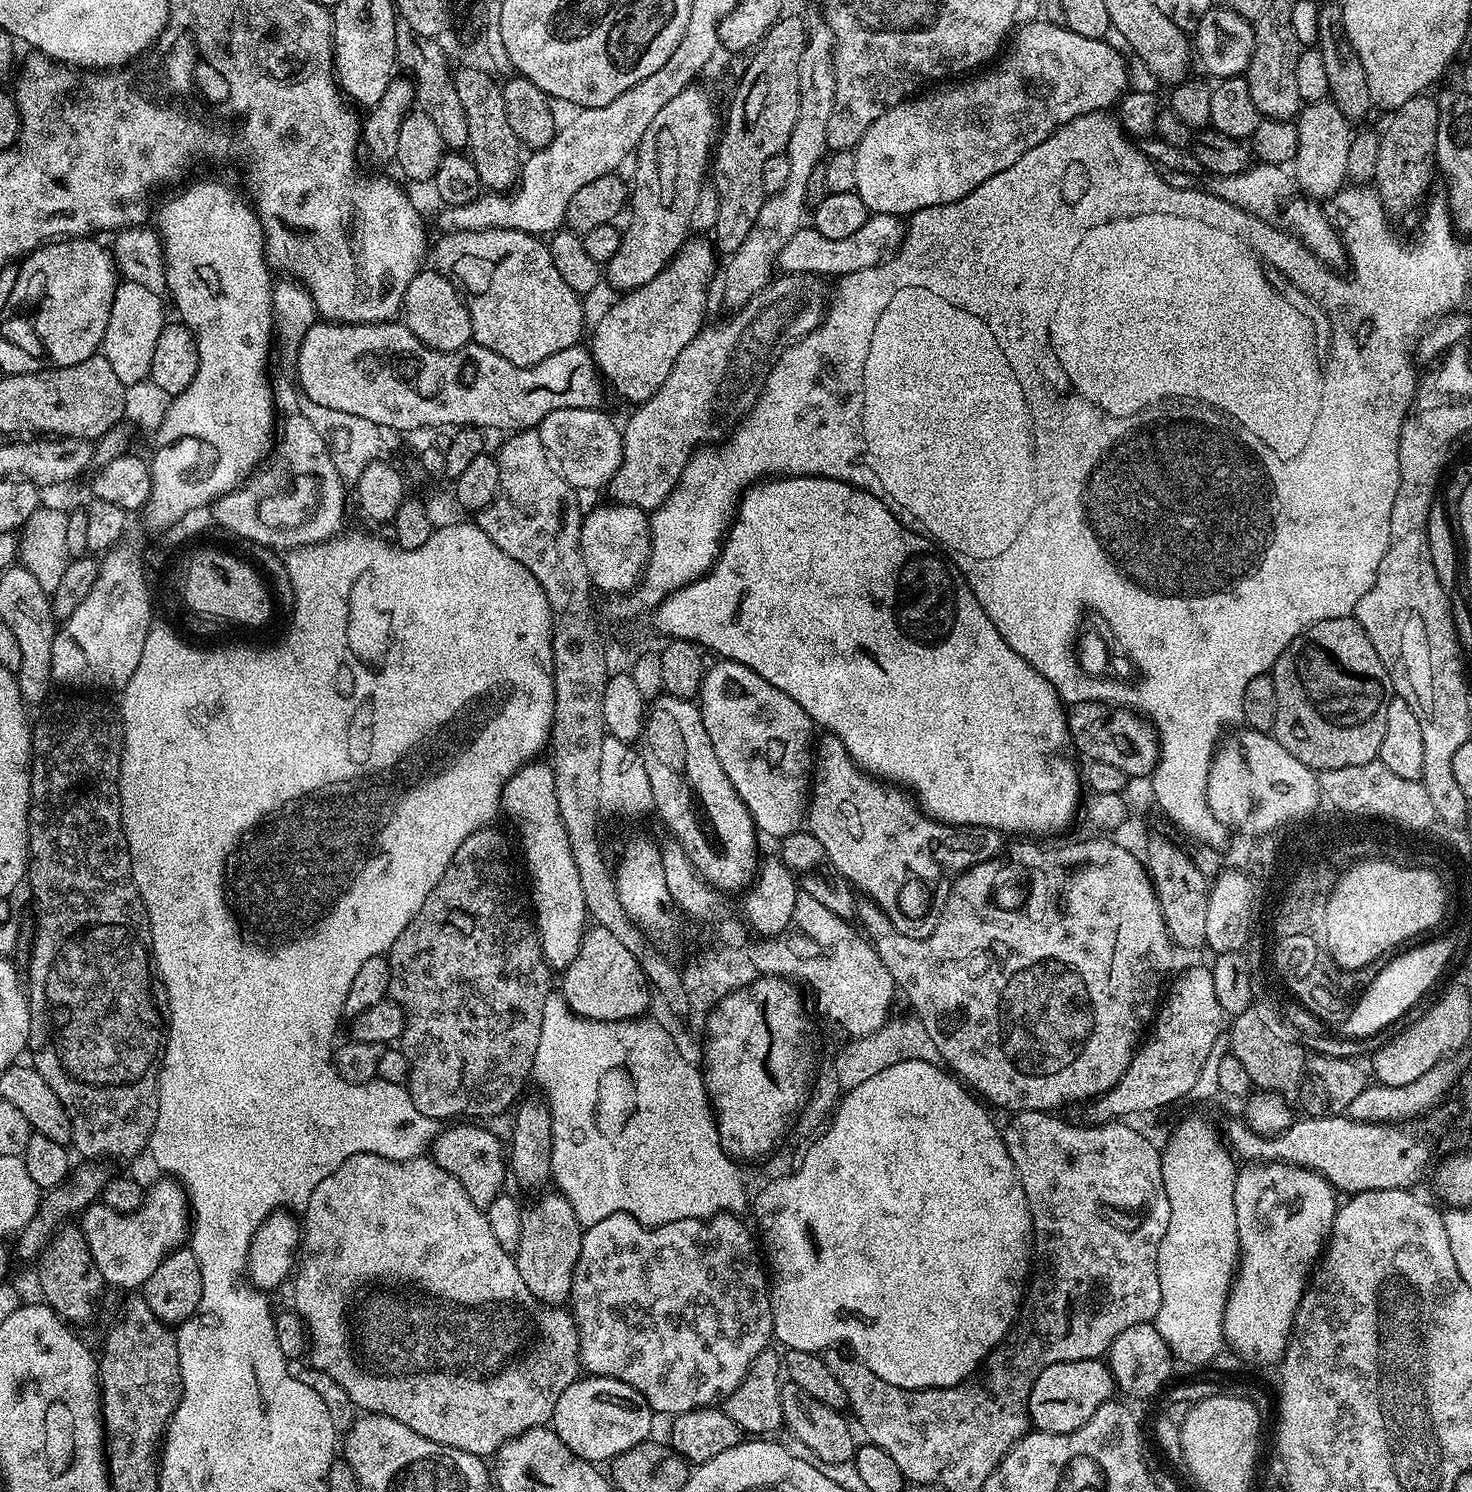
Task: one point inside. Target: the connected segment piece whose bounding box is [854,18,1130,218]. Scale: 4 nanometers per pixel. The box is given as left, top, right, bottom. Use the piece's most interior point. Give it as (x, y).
(924, 153)

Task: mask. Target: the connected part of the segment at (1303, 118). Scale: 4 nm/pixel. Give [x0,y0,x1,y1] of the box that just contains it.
[1294,98,1353,198]

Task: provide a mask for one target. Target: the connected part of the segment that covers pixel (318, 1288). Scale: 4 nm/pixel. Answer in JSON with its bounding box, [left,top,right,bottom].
[294,1154,581,1458]

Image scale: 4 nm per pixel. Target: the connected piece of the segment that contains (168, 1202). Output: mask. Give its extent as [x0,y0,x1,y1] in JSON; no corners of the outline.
[78,1178,190,1290]

